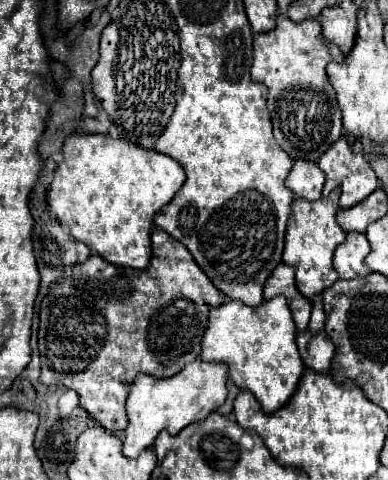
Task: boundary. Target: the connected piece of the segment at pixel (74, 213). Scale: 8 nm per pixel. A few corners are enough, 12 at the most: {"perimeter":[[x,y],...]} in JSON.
{"perimeter":[[70,135],[50,211],[108,263],[144,269],[178,161]]}

